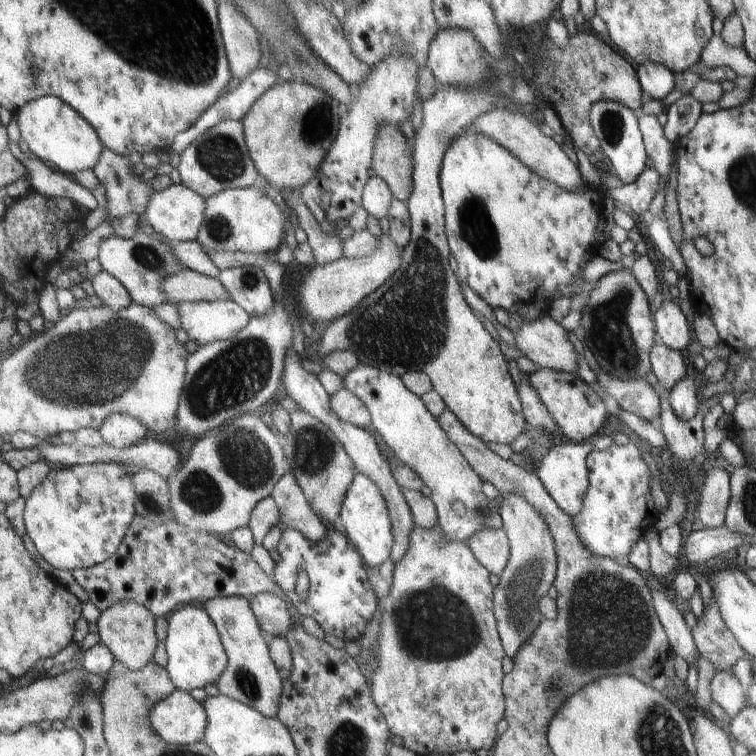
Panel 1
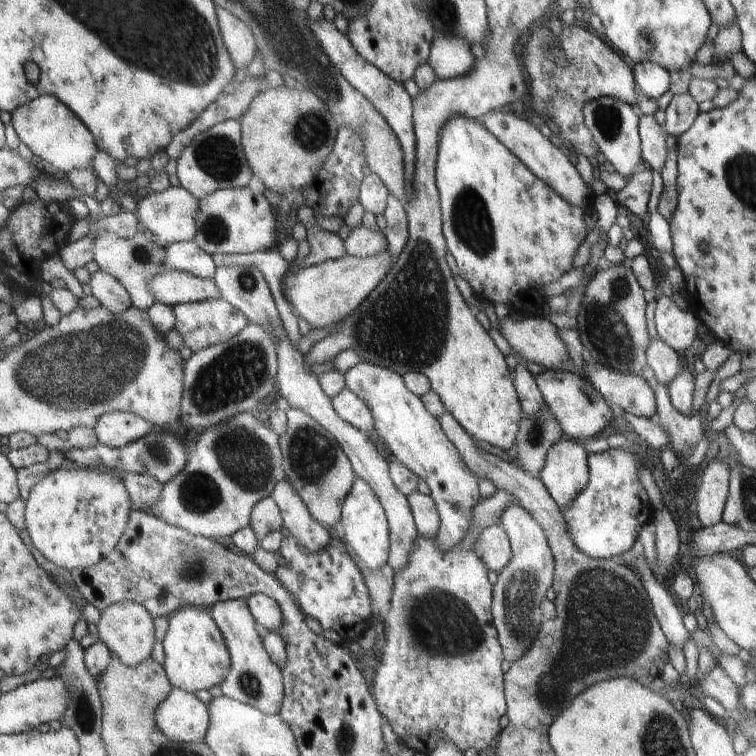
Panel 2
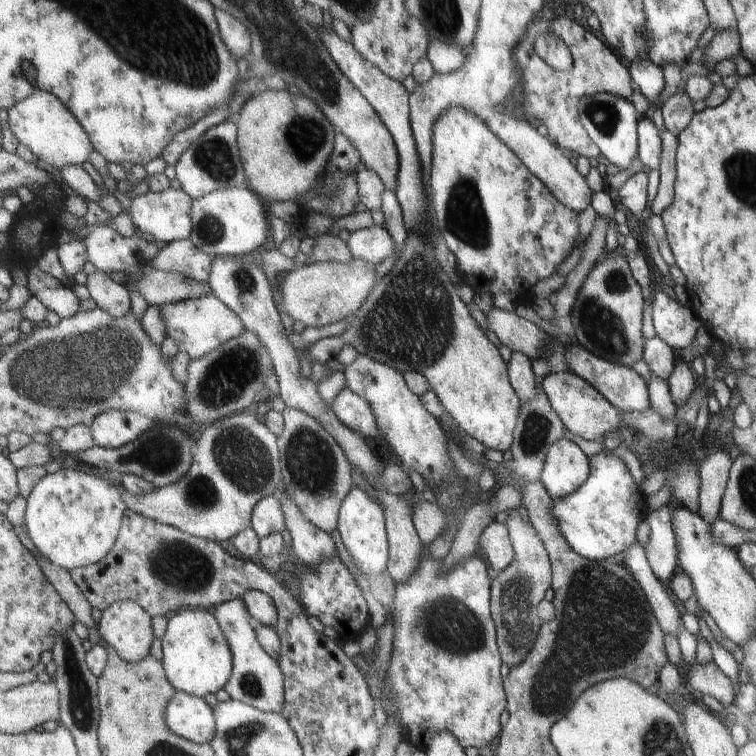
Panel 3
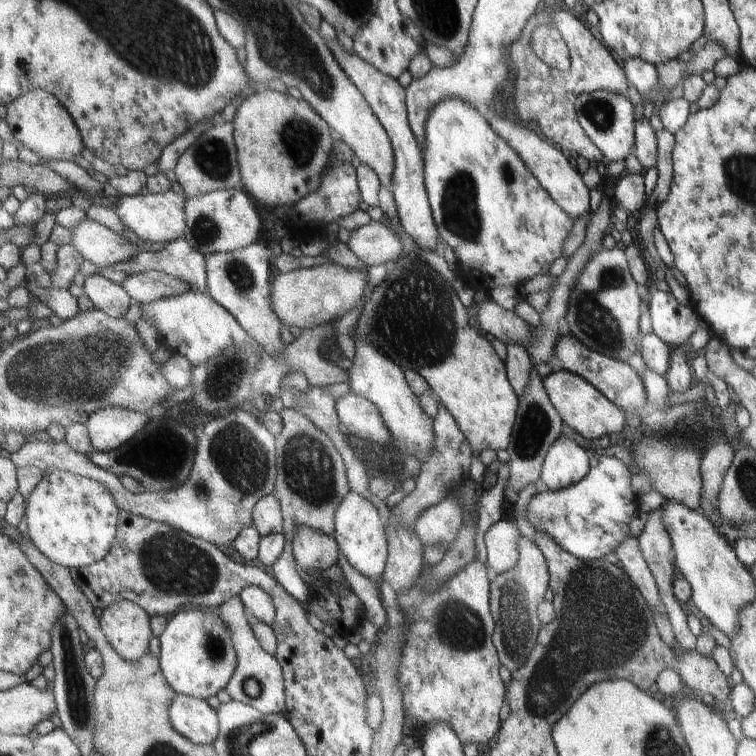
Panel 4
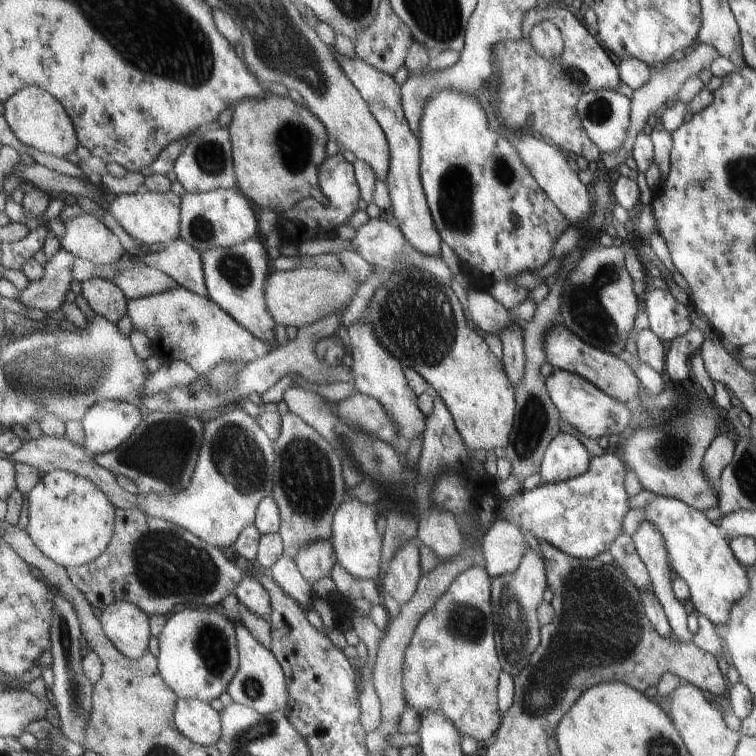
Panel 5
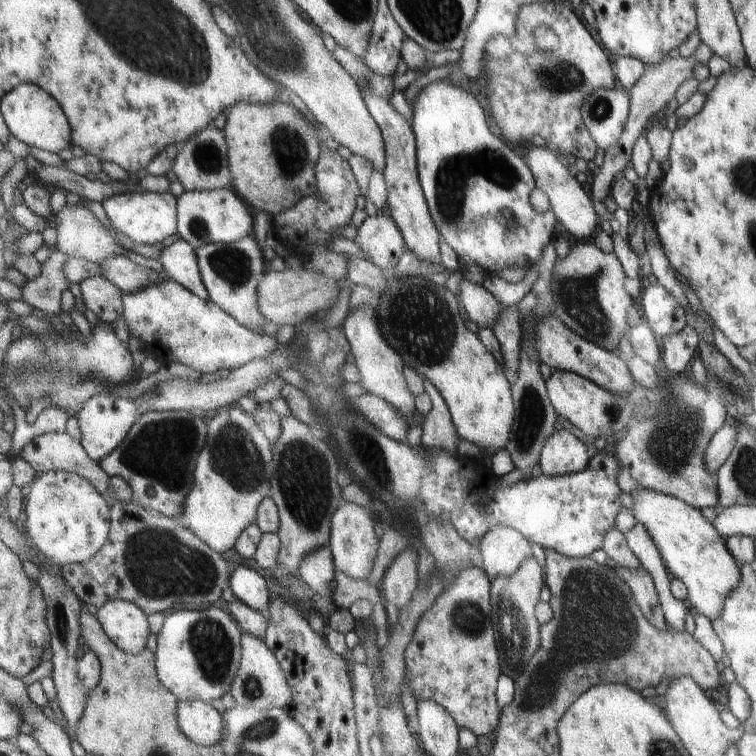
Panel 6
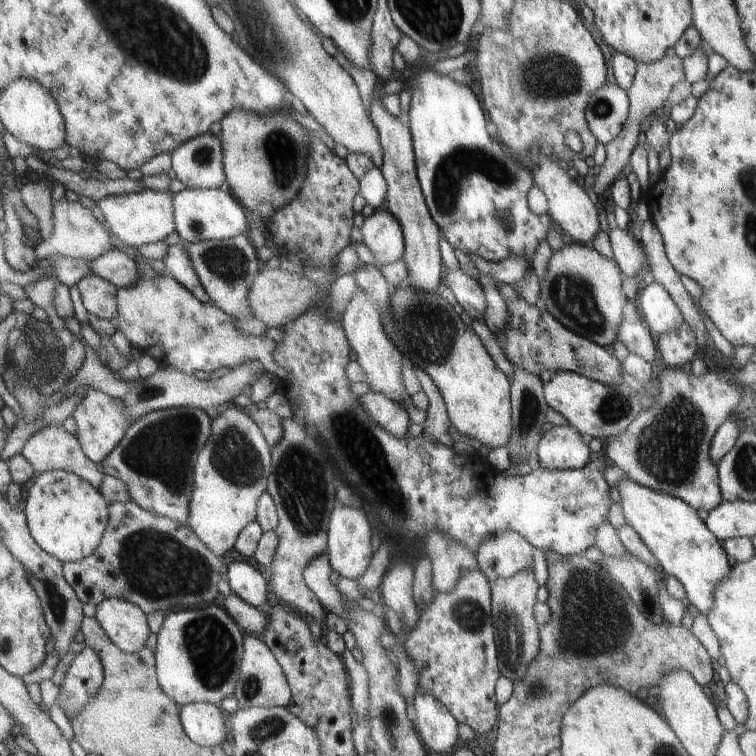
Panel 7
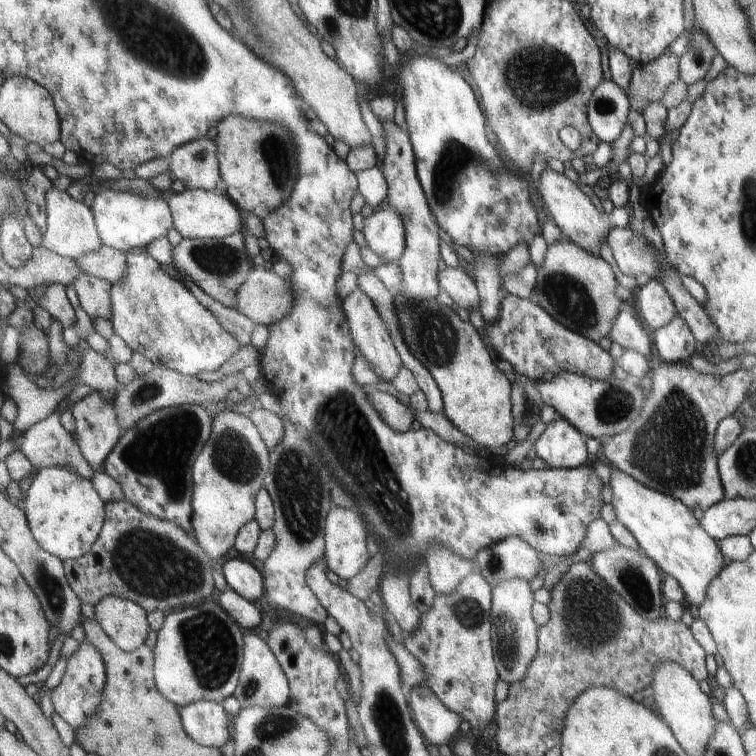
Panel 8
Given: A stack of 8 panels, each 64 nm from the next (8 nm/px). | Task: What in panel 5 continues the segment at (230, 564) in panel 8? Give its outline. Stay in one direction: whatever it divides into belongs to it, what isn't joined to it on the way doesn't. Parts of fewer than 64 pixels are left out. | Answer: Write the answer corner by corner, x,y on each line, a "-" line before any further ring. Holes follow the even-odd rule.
245,574
241,582
237,584
235,593
240,602
255,612
257,616
268,621
273,619
274,610
269,591
261,584
261,580
257,580
257,576

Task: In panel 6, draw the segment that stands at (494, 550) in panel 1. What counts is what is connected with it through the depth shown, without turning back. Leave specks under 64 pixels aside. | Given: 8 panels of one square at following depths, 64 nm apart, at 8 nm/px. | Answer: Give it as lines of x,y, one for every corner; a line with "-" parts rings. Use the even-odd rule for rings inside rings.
509,526
489,530
481,542
480,553
482,568
491,579
515,574
525,558
532,556
529,541

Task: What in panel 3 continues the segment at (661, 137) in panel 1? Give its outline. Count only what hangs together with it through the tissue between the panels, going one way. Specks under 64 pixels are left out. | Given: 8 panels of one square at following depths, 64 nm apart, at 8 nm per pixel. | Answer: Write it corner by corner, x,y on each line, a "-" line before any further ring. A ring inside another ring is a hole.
639,116
636,123
637,151
639,162
650,170
658,169
660,139
650,116

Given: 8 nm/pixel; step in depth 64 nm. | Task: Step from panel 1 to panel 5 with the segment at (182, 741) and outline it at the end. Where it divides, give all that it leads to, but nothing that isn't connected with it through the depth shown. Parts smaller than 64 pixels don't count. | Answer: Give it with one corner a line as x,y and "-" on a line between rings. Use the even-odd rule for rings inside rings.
181,698
175,708
175,724
187,738
201,746
216,745
221,740
221,712
208,701

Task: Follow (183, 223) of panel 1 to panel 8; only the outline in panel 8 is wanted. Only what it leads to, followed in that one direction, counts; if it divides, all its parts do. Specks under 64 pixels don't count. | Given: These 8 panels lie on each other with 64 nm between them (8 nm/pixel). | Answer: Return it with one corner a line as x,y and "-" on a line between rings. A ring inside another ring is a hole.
101,190
95,195
94,202
90,206
93,214
96,216
97,230
101,232
101,238
105,240
107,247
113,247
117,250
133,250
133,248
145,249
154,240
166,237
169,230
175,228
172,208
168,200
163,196
151,198
149,195
131,194
128,192
116,190

